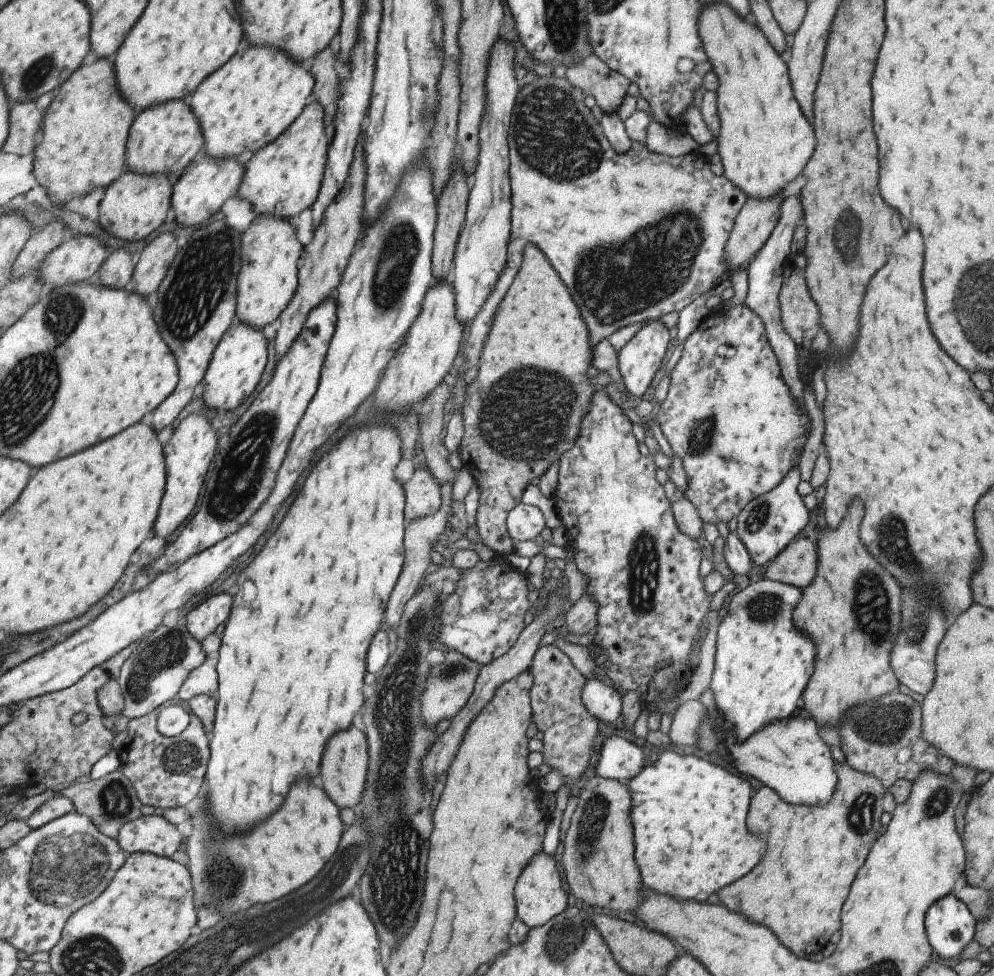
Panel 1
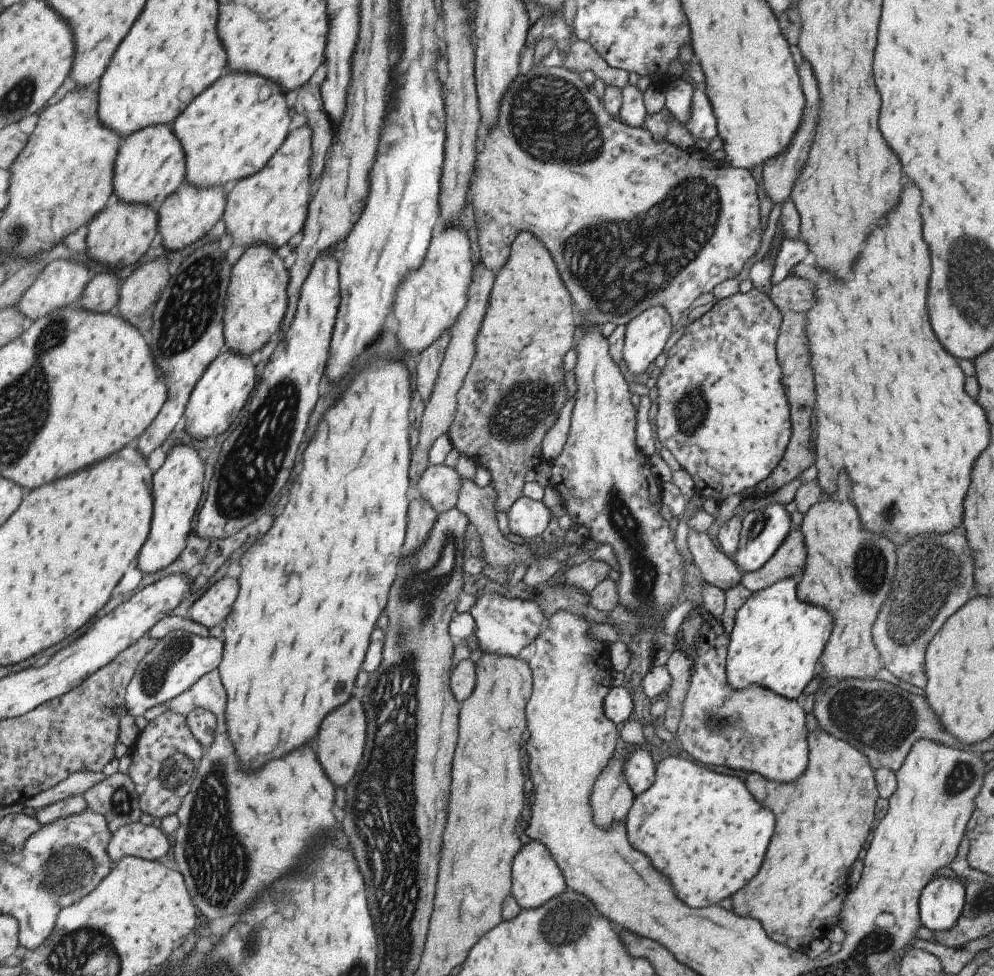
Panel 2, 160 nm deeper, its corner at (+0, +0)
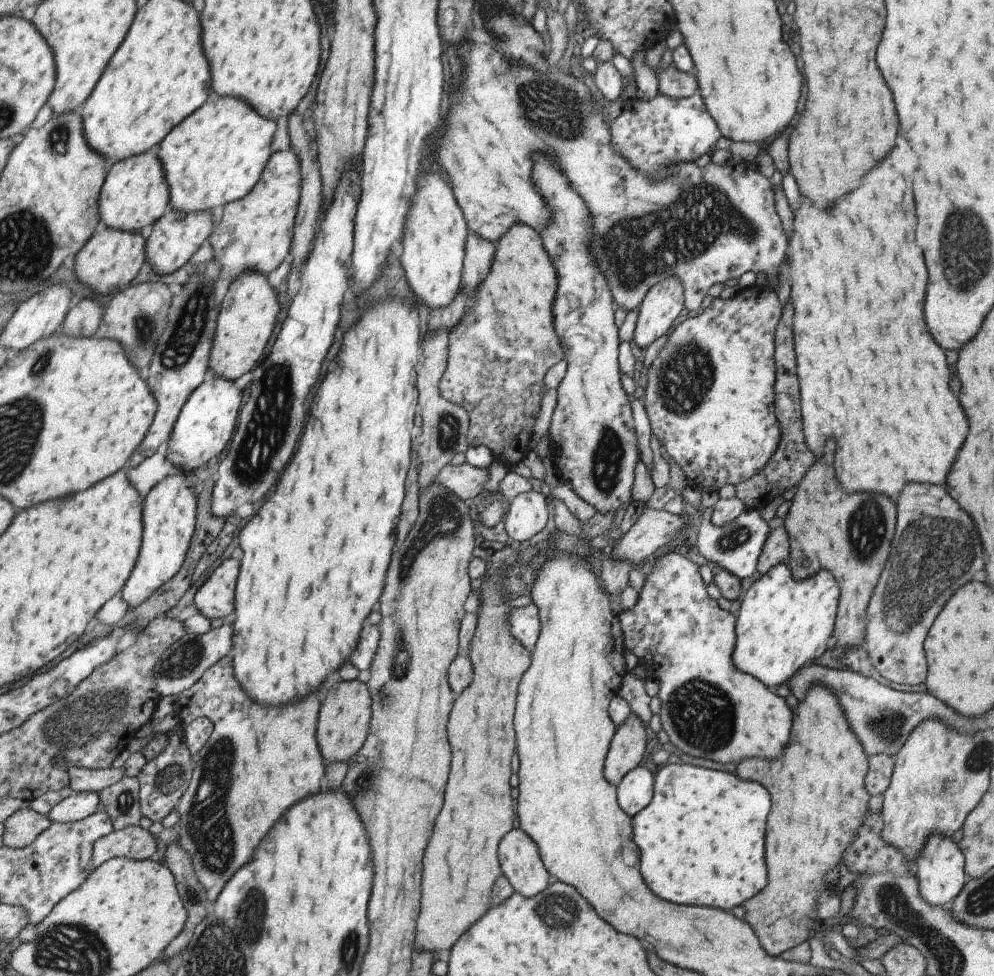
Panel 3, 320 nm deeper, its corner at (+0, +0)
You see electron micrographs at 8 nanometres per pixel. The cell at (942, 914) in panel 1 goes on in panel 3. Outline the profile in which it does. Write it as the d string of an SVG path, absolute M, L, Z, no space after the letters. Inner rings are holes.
M932 832L926 836L912 865L918 882L918 891L929 906L948 907L967 880L963 870L964 856L958 846L949 837L940 835L938 832Z

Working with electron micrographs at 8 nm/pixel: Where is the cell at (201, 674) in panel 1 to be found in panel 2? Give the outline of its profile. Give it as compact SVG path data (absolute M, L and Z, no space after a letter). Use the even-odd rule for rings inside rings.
M219 670L205 674L197 684L176 696L169 704L173 712L186 717L201 707L211 710L219 720L215 742L205 752L194 786L176 813L179 826L174 832L175 860L179 870L186 877L186 885L198 906L199 915L205 921L239 914L267 886L271 886L281 876L289 874L307 856L309 848L317 838L321 838L337 826L337 818L333 814L337 788L331 779L327 778L326 770L323 770L317 754L309 744L279 760L267 762L259 770L243 770L243 764L239 762L239 756L235 752L235 744L227 732L227 690L221 682Z

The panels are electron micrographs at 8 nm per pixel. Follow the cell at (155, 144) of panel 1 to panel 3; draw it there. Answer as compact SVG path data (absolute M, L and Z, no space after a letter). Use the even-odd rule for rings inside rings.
M157 146L142 155L116 162L109 169L99 199L100 220L105 227L147 235L170 212L170 188L163 163L158 157L159 149Z

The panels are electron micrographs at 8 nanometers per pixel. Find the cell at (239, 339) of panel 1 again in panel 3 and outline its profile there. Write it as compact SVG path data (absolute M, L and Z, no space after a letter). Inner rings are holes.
M209 371L205 382L198 386L198 390L190 396L186 406L183 407L182 414L175 425L173 437L169 440L168 461L175 468L173 473L181 472L189 477L189 473L193 473L198 468L209 464L213 458L217 458L221 452L225 452L227 444L231 442L231 438L233 438L233 434L235 434L235 430L238 428L237 418L241 415L241 412L239 412L241 404L243 404L243 391L240 390L236 381L222 379L214 376L213 371Z

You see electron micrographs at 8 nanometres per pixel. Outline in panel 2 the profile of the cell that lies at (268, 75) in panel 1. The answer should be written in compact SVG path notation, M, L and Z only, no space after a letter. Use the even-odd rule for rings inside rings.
M231 72L199 95L171 124L186 154L186 182L198 189L210 189L260 173L289 136L293 108L287 108L285 95L282 88L272 80L250 73Z

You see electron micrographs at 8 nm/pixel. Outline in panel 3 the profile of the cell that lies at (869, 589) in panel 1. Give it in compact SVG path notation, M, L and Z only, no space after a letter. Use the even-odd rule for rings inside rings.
M829 437L826 438L820 455L814 457L813 464L803 473L801 480L796 484L795 494L790 499L789 508L783 519L782 527L787 535L788 558L784 563L790 568L790 573L795 580L802 581L805 577L814 575L821 569L828 570L838 586L838 603L834 629L832 630L832 643L837 647L851 649L861 647L864 640L865 610L870 594L873 592L883 570L885 558L888 557L890 542L893 538L896 523L895 504L891 498L881 494L865 494L853 492L847 494L839 486L833 470L835 444Z

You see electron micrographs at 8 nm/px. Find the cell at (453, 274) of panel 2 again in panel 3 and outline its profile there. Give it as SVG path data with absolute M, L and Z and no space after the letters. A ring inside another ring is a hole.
M428 167L418 180L418 193L410 208L399 257L409 290L429 311L449 304L460 288L468 227L450 185L439 175L435 167Z

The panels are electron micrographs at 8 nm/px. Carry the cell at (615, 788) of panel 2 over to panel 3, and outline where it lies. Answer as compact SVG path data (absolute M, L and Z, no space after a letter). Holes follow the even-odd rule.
M632 711L610 740L605 757L603 774L616 786L631 769L641 762L645 750L645 729L639 717Z

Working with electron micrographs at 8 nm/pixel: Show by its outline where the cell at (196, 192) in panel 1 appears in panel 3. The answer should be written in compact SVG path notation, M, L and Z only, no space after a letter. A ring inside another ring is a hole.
M172 208L169 213L159 220L158 224L155 224L155 228L148 231L146 260L152 265L152 270L159 276L173 274L193 258L193 254L201 248L201 244L212 235L211 232L213 232L211 211L185 215Z

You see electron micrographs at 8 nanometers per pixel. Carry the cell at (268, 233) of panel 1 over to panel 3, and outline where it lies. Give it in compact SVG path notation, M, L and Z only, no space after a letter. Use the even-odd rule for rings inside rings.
M247 271L238 277L229 286L226 296L221 304L218 316L218 330L214 336L214 346L210 354L210 371L214 376L230 381L236 381L251 373L263 360L265 360L265 350L269 346L269 340L275 332L279 314L281 314L281 297L275 294L275 286L272 286L265 275L258 272Z

